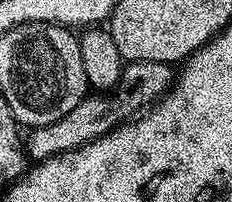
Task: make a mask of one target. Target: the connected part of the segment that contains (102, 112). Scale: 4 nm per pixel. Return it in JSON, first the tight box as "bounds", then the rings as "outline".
{"bounds":[25,60,176,162],"outline":[[[141,60],[129,62],[124,65],[121,72],[121,80],[115,89],[107,92],[91,92],[87,97],[65,112],[61,120],[53,120],[53,124],[34,127],[31,134],[25,138],[25,154],[28,159],[35,162],[43,162],[46,158],[57,156],[61,152],[69,152],[105,136],[116,126],[142,115],[144,111],[155,105],[160,98],[167,95],[171,89],[171,83],[175,80],[176,71],[172,63],[154,62],[153,60]]]}

